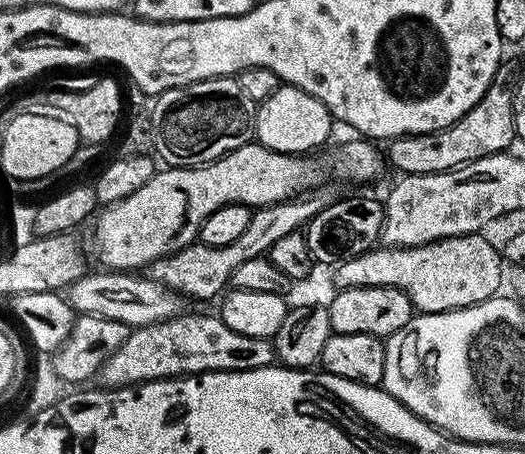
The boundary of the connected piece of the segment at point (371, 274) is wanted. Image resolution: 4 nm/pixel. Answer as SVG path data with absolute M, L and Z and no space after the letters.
M480 234L457 235L451 239L440 239L437 243L425 243L419 247L392 247L378 245L356 257L346 259L333 268L335 288L344 287L395 287L410 298L415 312L431 315L441 311L457 311L460 307L471 307L486 299L493 299L503 286L501 267L504 259L500 251L488 243Z

